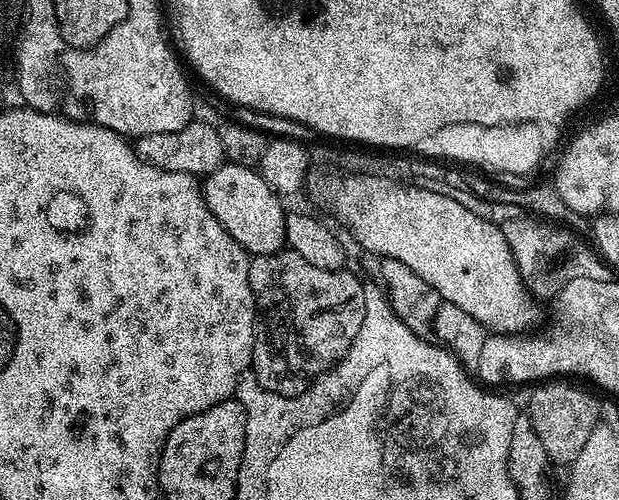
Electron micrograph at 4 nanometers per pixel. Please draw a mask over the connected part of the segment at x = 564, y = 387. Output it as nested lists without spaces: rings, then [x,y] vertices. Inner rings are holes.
[[[551,380],[546,384],[536,385],[532,389],[535,391],[531,394],[531,407],[529,407],[531,423],[537,436],[541,436],[541,444],[545,444],[545,452],[555,464],[575,462],[577,456],[581,456],[581,448],[585,448],[586,442],[589,441],[589,432],[593,432],[593,428],[601,422],[598,400],[589,391],[582,390],[579,386],[570,386],[570,384],[572,383],[567,380]]]

